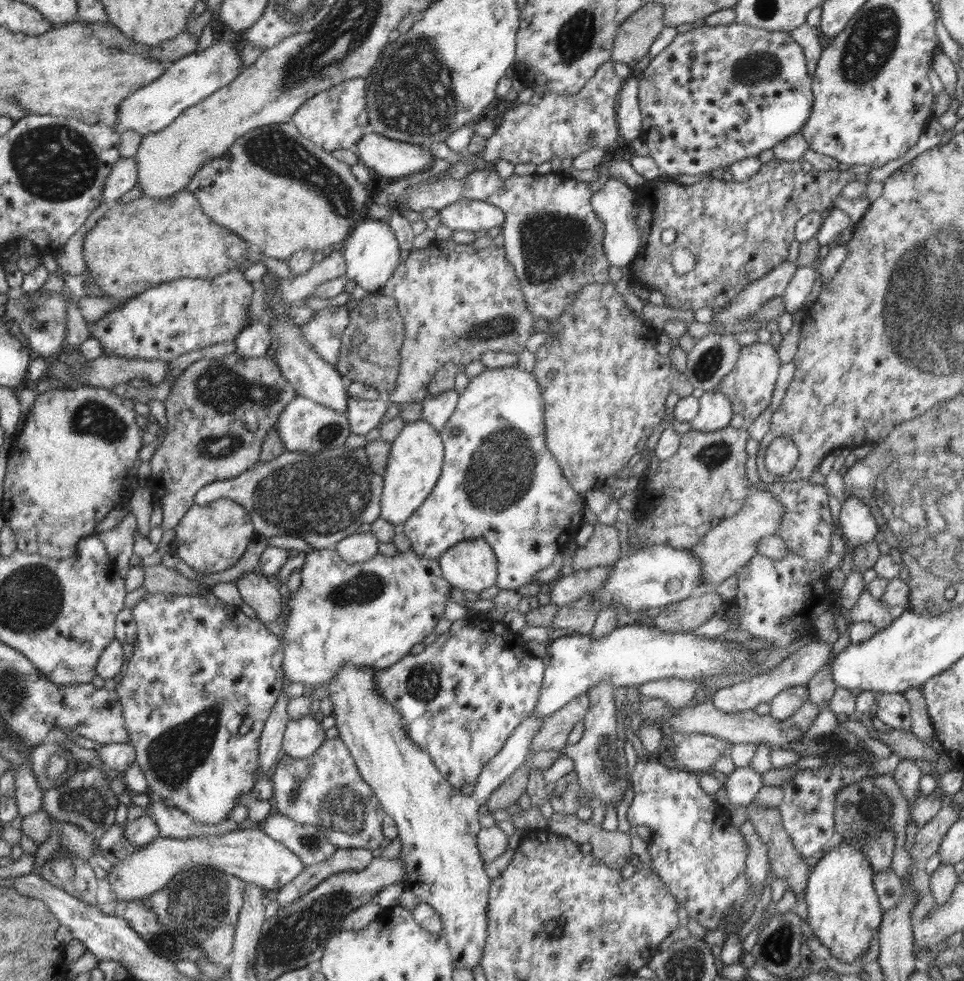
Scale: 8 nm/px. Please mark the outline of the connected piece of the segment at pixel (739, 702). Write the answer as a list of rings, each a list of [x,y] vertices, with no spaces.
[[[814,640],[806,646],[802,646],[784,659],[774,668],[766,671],[764,674],[753,676],[738,684],[719,688],[714,695],[712,704],[718,710],[724,713],[732,714],[734,712],[742,712],[746,710],[754,710],[760,703],[770,703],[776,695],[780,694],[785,688],[802,685],[807,686],[807,682],[826,664],[828,656],[832,650],[832,645],[826,644],[822,640]]]

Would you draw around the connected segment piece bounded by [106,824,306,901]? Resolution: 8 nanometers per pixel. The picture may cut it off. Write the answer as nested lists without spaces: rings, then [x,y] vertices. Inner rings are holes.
[[[249,825],[244,830],[237,830],[222,834],[222,836],[212,836],[212,838],[188,838],[188,839],[172,839],[157,837],[145,847],[138,849],[134,854],[129,857],[123,858],[117,865],[112,865],[107,873],[106,879],[111,884],[112,890],[115,892],[116,899],[118,900],[146,900],[151,894],[162,890],[173,878],[175,874],[192,868],[193,866],[209,866],[216,870],[221,870],[226,874],[233,874],[240,880],[247,884],[257,884],[267,891],[278,891],[285,884],[294,880],[298,874],[306,868],[302,860],[298,858],[286,846],[275,842],[272,838],[268,837],[259,825]]]

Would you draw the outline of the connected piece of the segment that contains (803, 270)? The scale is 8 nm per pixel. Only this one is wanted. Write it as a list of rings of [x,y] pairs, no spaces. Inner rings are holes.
[[[812,265],[797,267],[782,296],[786,312],[792,314],[804,306],[816,279],[817,272]]]

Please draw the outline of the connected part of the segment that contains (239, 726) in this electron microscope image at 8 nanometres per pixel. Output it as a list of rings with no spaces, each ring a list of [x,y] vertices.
[[[211,590],[202,595],[170,595],[167,593],[148,593],[138,599],[134,606],[133,618],[137,626],[133,655],[128,661],[126,672],[120,682],[116,683],[116,694],[129,732],[129,743],[135,748],[135,761],[145,774],[150,794],[154,800],[164,798],[172,807],[189,814],[196,822],[218,824],[226,820],[228,814],[238,802],[238,798],[251,792],[259,774],[259,740],[265,720],[283,691],[283,648],[280,637],[268,630],[258,618],[249,618],[239,608],[220,603]]]

